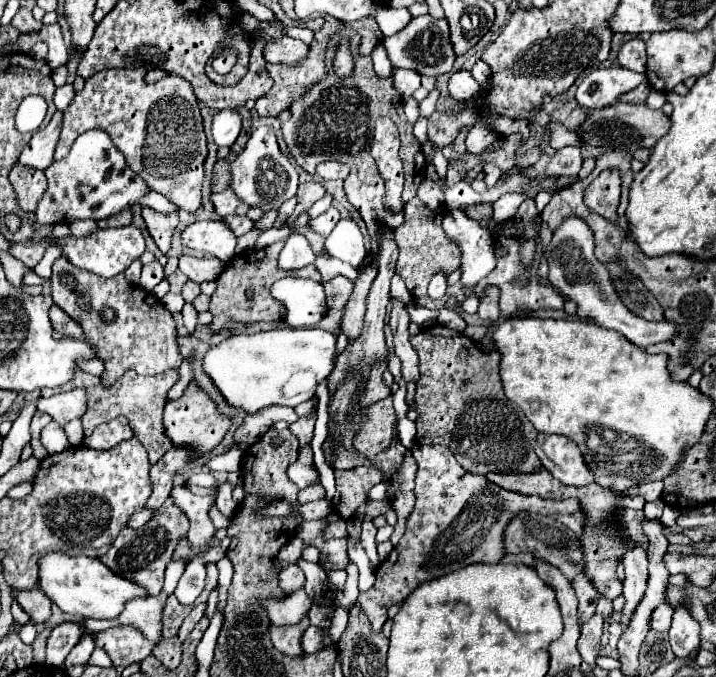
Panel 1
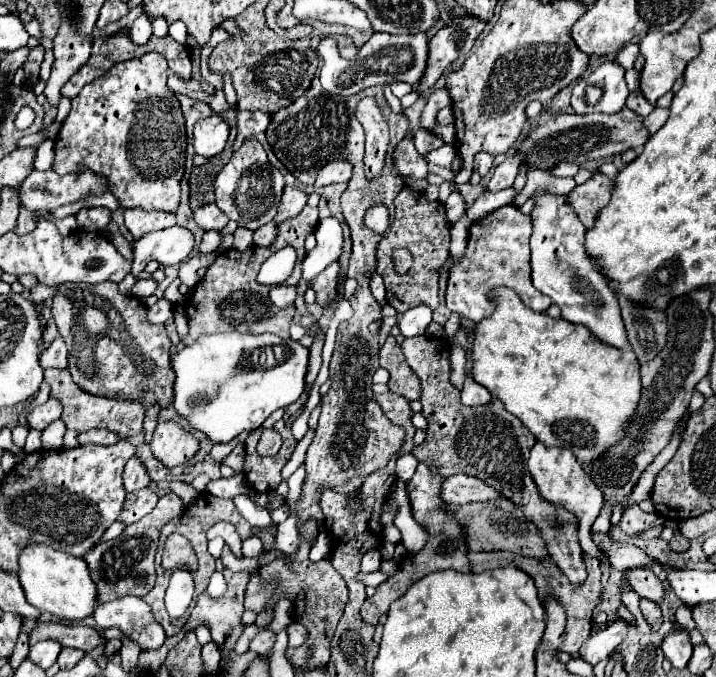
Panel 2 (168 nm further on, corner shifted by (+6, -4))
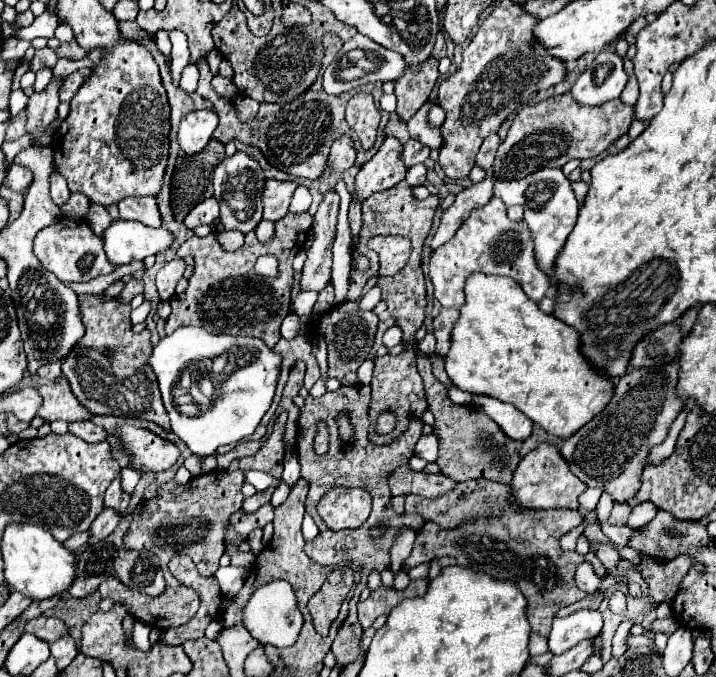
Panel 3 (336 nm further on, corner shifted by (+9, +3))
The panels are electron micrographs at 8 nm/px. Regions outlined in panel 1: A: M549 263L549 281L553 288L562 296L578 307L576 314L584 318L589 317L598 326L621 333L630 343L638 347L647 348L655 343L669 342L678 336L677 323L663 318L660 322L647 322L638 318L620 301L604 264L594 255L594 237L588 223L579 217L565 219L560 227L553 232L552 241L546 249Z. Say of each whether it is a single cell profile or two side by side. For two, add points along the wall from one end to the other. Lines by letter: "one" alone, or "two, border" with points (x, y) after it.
A: one

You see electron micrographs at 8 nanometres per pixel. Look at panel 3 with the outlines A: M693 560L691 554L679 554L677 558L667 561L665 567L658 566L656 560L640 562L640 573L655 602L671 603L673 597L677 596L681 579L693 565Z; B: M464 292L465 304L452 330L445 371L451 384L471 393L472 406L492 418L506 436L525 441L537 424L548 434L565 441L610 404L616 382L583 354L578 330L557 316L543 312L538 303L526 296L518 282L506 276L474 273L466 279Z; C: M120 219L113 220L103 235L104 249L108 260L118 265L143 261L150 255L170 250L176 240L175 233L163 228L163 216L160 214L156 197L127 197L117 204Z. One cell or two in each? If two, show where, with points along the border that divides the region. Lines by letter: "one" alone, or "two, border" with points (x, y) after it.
A: one
B: two, border (471, 395), (473, 393), (486, 394), (510, 403), (517, 407), (533, 424)
C: two, border (120, 219), (136, 220), (148, 226), (161, 226)

